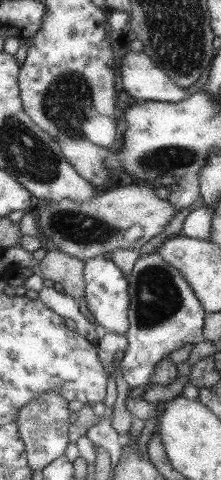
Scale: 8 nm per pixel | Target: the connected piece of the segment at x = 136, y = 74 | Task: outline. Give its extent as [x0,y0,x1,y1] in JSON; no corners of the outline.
[120,49,186,103]

